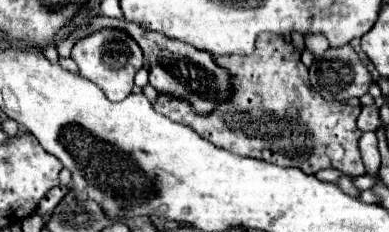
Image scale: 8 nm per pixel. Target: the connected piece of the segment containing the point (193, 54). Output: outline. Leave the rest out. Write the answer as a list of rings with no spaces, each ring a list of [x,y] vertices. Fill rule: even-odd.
[[[102,17],[102,29],[104,27],[124,29],[130,37],[134,37],[136,43],[144,51],[144,67],[150,69],[148,71],[150,73],[150,85],[158,93],[162,93],[162,95],[184,99],[186,103],[192,105],[192,109],[198,115],[210,115],[218,107],[218,103],[228,101],[232,97],[232,75],[224,67],[220,67],[218,63],[214,63],[214,59],[212,59],[210,53],[194,49],[188,43],[166,39],[160,33],[144,31],[136,23],[126,23],[126,21]]]

